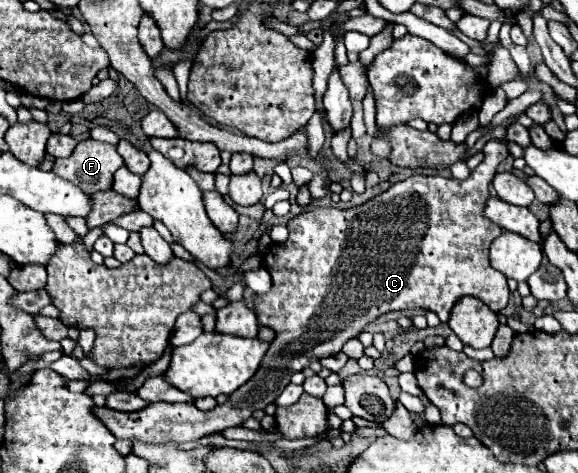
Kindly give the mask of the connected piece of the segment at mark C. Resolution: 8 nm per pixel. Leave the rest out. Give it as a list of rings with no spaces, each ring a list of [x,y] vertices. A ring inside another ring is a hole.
[[[490,140],[486,144],[486,158],[472,170],[470,178],[442,178],[414,174],[370,202],[340,210],[340,208],[314,208],[288,222],[290,236],[284,244],[270,244],[262,254],[262,266],[272,276],[272,288],[266,294],[254,296],[254,312],[260,326],[268,326],[276,332],[256,376],[244,388],[238,388],[222,406],[202,412],[194,404],[148,404],[140,412],[116,412],[110,408],[94,408],[96,416],[104,420],[106,428],[118,440],[166,444],[166,442],[192,442],[210,432],[222,432],[230,426],[240,426],[252,416],[254,410],[264,410],[272,404],[280,392],[290,384],[292,372],[302,372],[314,360],[334,356],[342,346],[358,336],[366,324],[390,310],[422,308],[436,312],[442,322],[448,322],[452,306],[464,298],[474,296],[482,300],[490,310],[502,312],[508,306],[510,290],[506,278],[490,266],[488,248],[490,242],[502,234],[502,228],[484,216],[484,206],[490,198],[490,182],[496,174],[496,166],[508,156],[508,144],[502,140]]]

